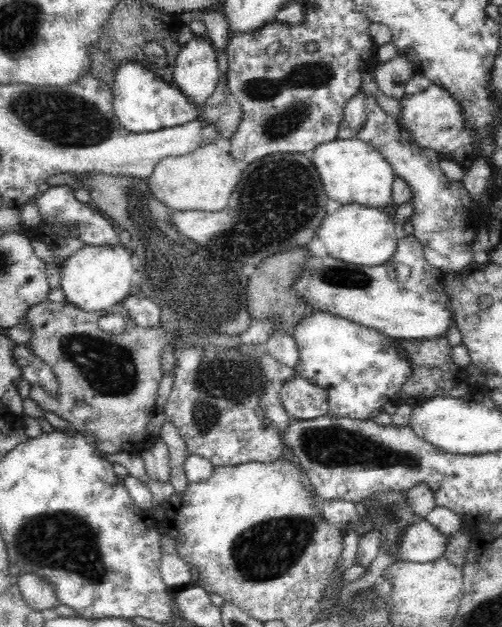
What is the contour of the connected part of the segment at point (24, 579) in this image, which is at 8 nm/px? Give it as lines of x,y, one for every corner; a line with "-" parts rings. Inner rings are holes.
20,573
17,578
23,600
30,609
43,611
59,606
55,590
48,580
32,573

